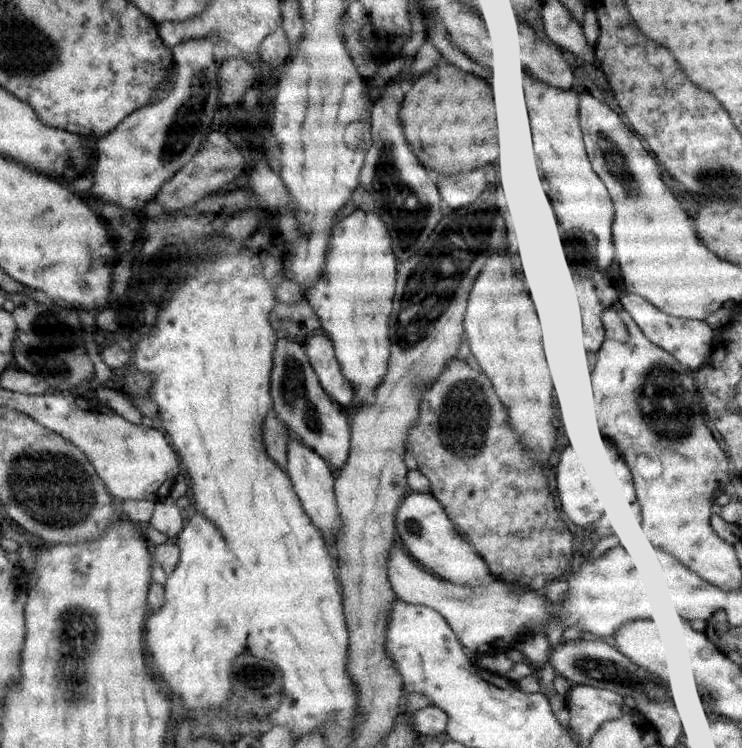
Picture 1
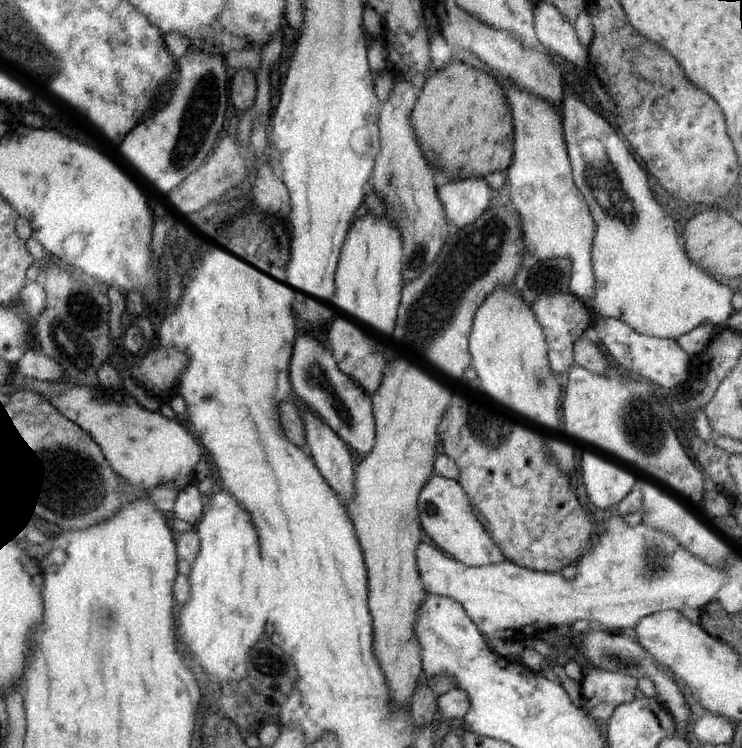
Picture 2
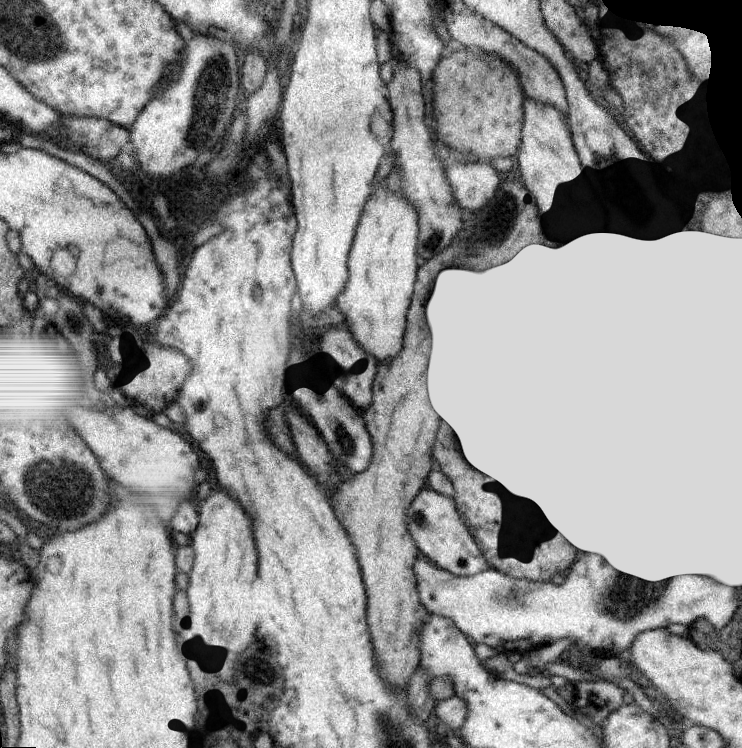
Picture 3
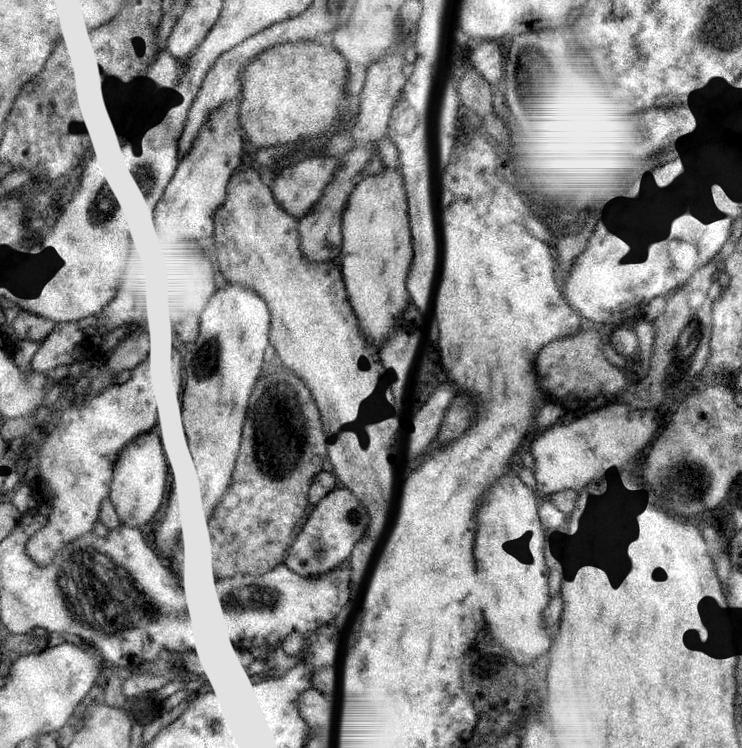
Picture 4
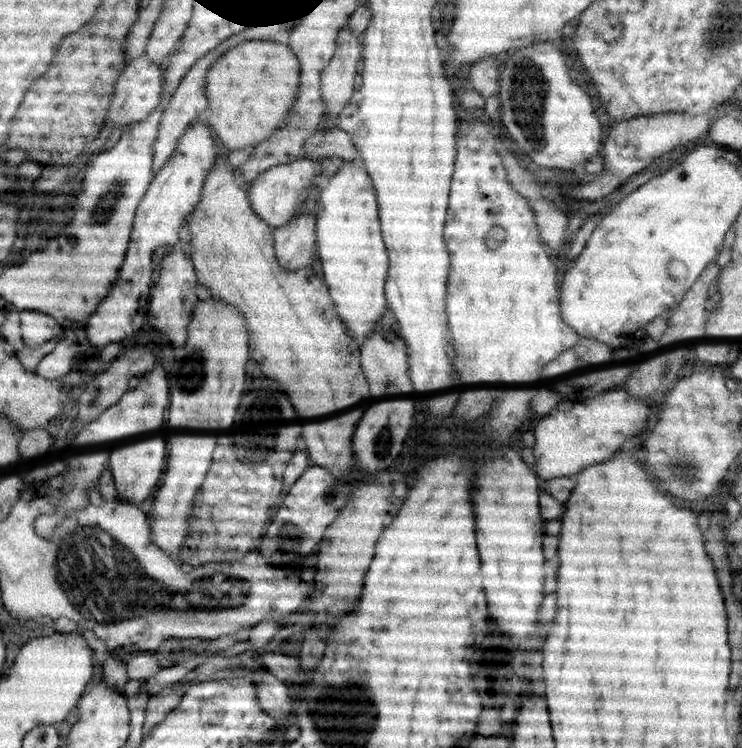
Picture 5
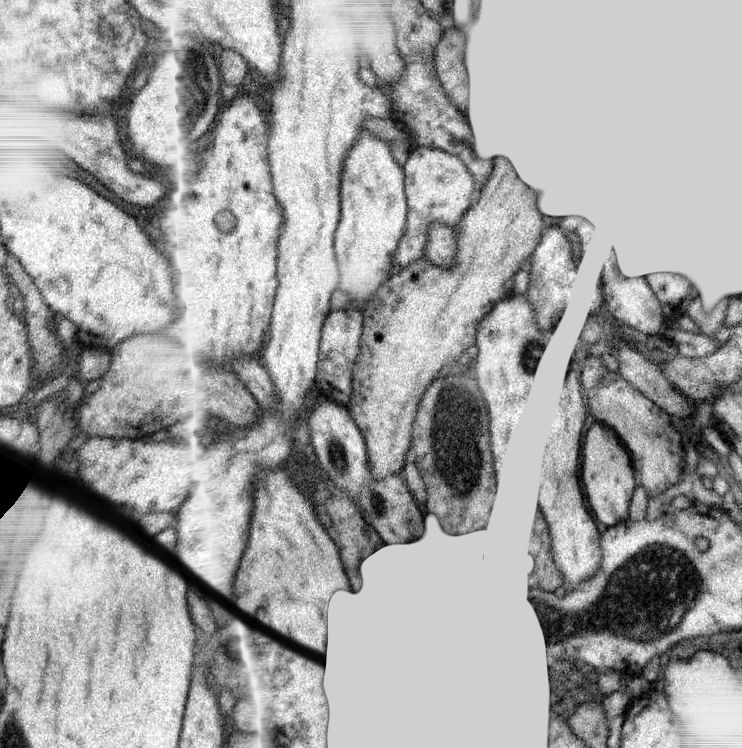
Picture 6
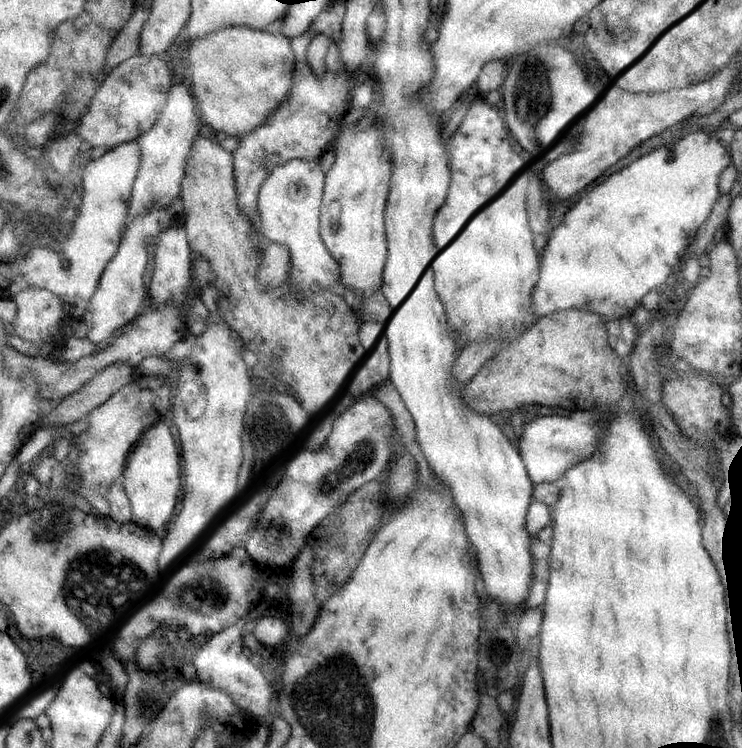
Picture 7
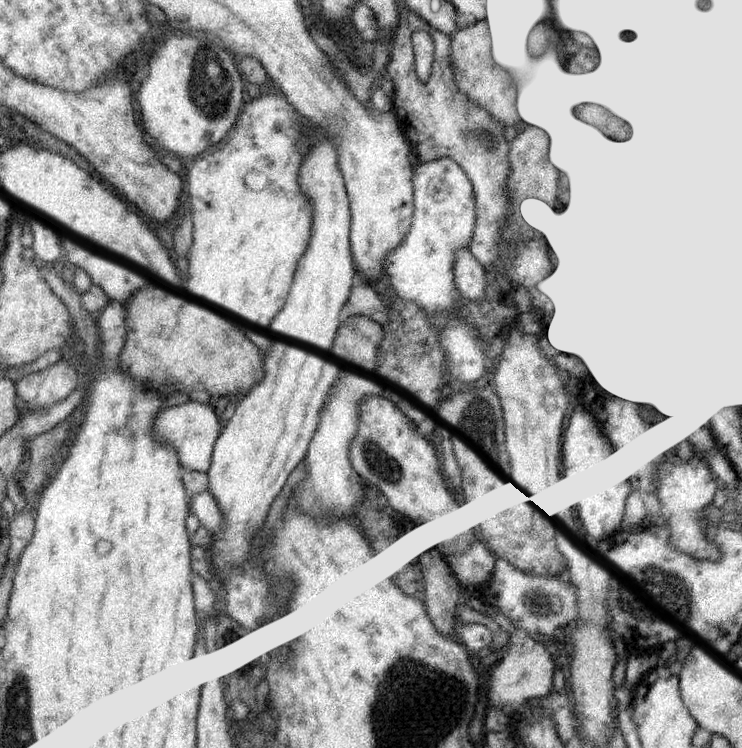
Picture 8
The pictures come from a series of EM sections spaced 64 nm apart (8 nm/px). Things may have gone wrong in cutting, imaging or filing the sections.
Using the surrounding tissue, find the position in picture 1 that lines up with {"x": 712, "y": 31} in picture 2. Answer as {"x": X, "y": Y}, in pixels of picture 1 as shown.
{"x": 716, "y": 28}

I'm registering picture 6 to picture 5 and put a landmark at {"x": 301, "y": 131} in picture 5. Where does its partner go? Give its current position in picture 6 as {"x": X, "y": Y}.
{"x": 426, "y": 120}

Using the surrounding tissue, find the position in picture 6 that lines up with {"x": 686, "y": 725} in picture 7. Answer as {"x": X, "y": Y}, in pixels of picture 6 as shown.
{"x": 43, "y": 714}

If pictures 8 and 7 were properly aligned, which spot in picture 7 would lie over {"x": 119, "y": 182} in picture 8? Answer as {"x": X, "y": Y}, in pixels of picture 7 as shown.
{"x": 597, "y": 171}

